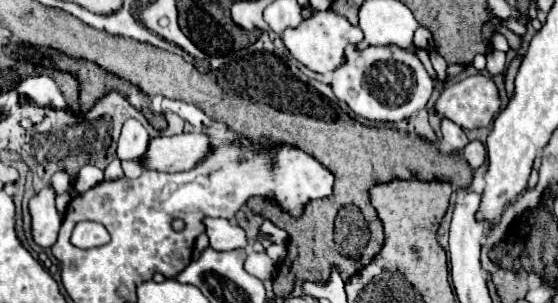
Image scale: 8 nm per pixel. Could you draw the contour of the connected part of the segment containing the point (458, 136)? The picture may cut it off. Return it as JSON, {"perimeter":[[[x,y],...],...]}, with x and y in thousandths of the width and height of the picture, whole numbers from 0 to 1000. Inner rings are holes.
{"perimeter":[[[792,393],[792,446],[796,446],[796,465],[817,498],[828,498],[839,479],[835,439],[803,393]]]}

